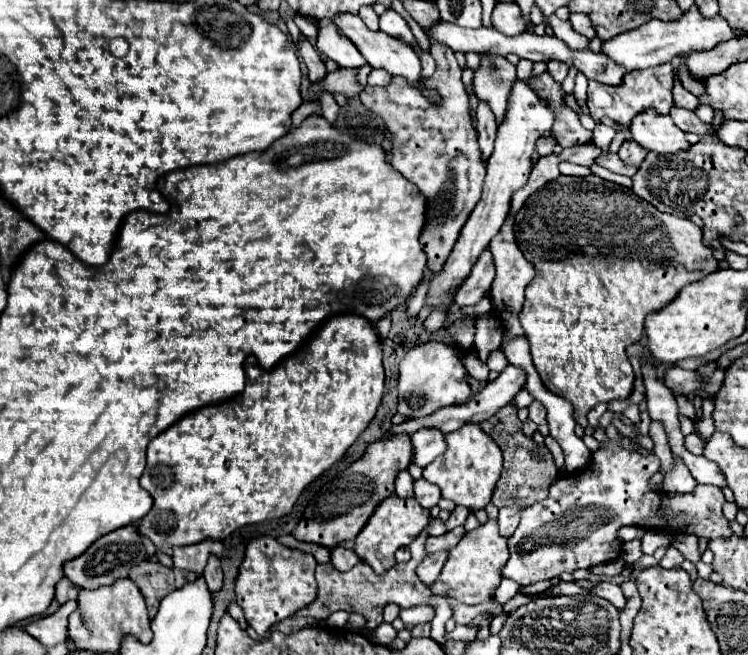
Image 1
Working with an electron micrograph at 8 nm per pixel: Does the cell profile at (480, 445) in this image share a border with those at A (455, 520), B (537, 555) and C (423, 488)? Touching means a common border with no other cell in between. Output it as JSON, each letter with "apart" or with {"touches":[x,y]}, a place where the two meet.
{"A":{"touches":[465,507]},"B":"apart","C":{"touches":[434,484]}}

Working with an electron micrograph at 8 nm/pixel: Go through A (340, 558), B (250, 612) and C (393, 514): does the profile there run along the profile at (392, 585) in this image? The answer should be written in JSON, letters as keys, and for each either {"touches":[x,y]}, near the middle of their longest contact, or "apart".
{"A":{"touches":[341,570]},"B":{"touches":[317,591]},"C":{"touches":[372,567]}}

